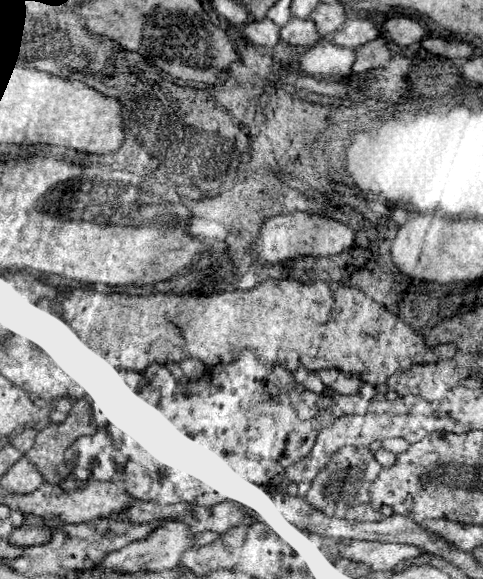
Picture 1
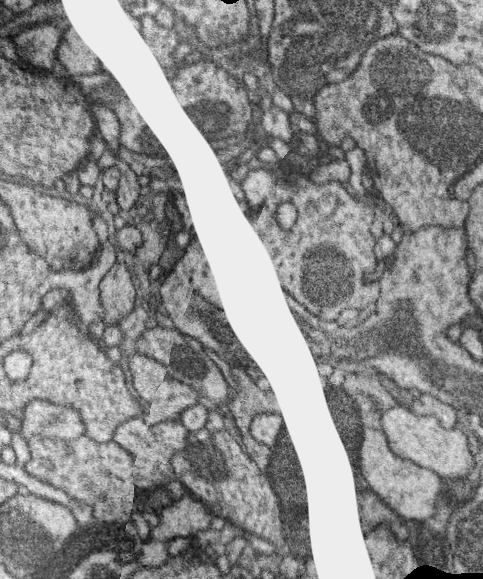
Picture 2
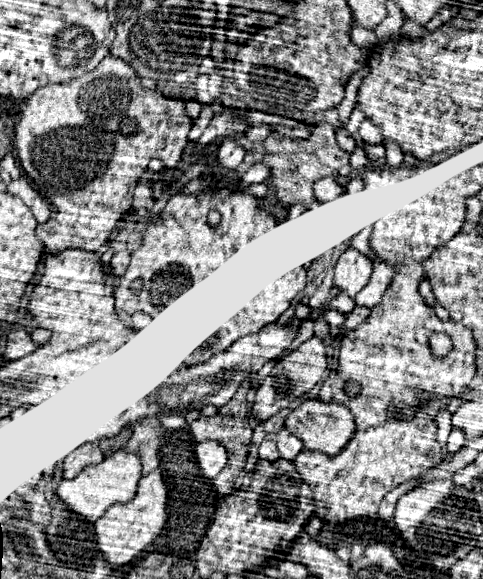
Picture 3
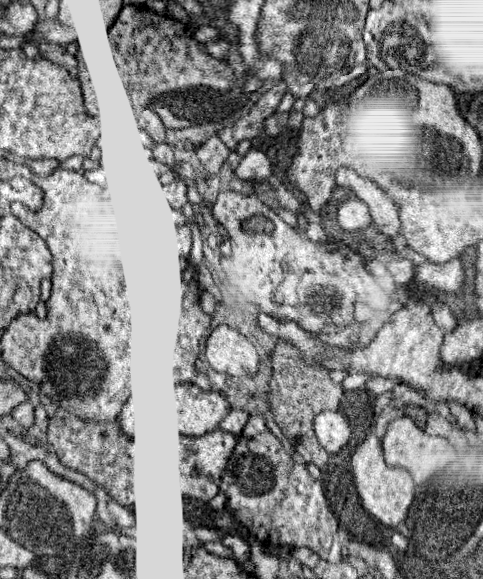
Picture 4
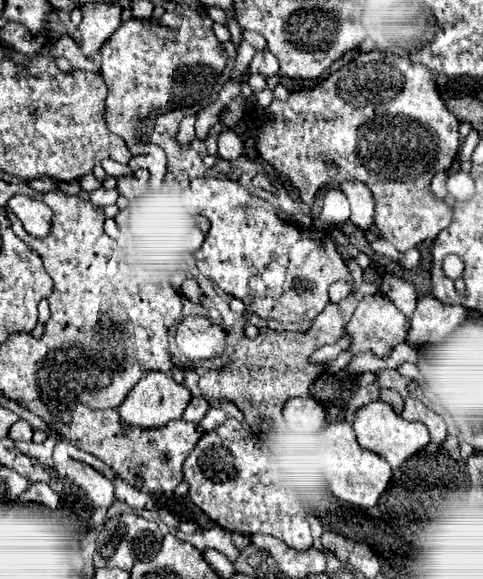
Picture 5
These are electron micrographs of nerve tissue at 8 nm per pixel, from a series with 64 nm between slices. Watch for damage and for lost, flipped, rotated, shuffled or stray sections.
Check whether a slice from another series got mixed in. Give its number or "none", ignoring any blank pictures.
1

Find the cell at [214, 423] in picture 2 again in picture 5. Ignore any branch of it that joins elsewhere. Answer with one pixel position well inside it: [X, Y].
[216, 416]

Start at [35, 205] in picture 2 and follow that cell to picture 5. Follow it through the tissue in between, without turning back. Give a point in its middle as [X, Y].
[107, 322]

